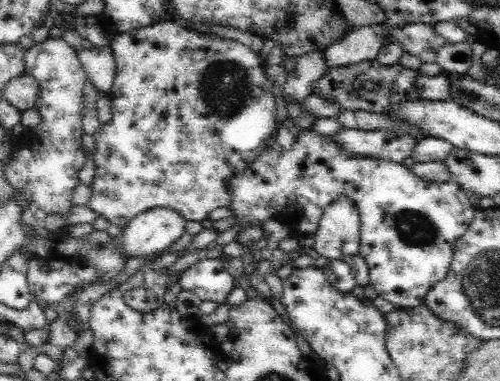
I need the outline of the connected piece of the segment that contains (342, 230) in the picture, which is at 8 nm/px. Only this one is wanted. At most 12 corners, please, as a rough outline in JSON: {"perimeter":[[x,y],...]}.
{"perimeter":[[352,199],[325,206],[308,243],[327,260],[359,253],[360,218]]}

